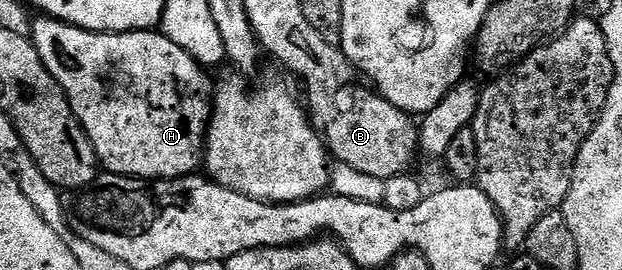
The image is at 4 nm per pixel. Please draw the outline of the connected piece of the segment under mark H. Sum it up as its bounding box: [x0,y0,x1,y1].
[30,17,210,179]

